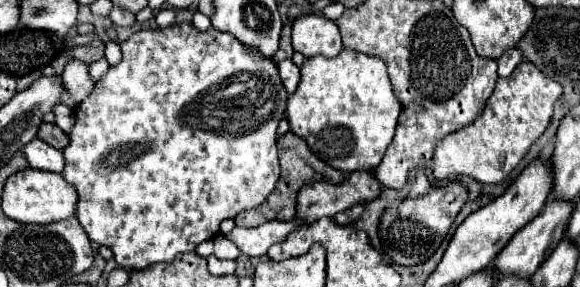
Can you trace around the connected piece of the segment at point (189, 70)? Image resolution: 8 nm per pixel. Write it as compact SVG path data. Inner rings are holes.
M180 22L164 30L162 28L138 30L126 42L122 42L120 48L122 48L120 64L116 68L112 66L100 78L100 82L94 86L90 96L74 112L74 128L70 132L70 144L64 148L64 158L66 158L64 178L78 192L80 200L76 206L76 218L84 226L88 238L96 244L104 244L112 248L114 260L122 268L136 270L158 262L174 262L180 254L188 254L196 250L196 246L202 244L204 240L212 240L214 236L218 236L222 220L234 218L244 210L252 210L268 198L280 176L278 154L276 154L276 136L278 136L276 128L286 114L288 92L280 82L280 74L272 58L264 58L264 54L256 54L256 50L248 50L248 46L240 44L240 40L232 38L232 34L216 32L212 28L200 32L192 22Z

